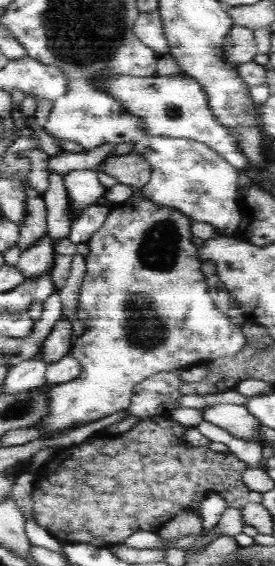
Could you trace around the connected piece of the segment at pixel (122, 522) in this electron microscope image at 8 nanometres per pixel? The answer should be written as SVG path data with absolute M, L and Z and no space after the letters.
M170 414L152 415L147 419L141 419L137 422L135 428L129 431L124 431L119 435L105 435L102 433L99 435L93 434L85 439L82 443L72 445L71 447L62 448L41 468L37 474L37 479L33 490L33 512L34 517L38 525L46 529L52 537L56 538L61 545L69 542L85 542L86 544L93 544L99 547L109 547L116 544L121 544L122 540L128 539L128 536L132 536L140 531L149 531L158 534L161 530L165 530L165 527L180 510L191 511L200 515L200 502L204 500L204 496L208 492L215 492L220 495L226 501L228 507L243 508L249 503L249 488L244 484L242 480L242 473L248 466L237 456L234 456L230 451L228 452L215 452L208 446L195 446L186 443L184 434L189 429L188 425L178 423L178 421L172 419Z

